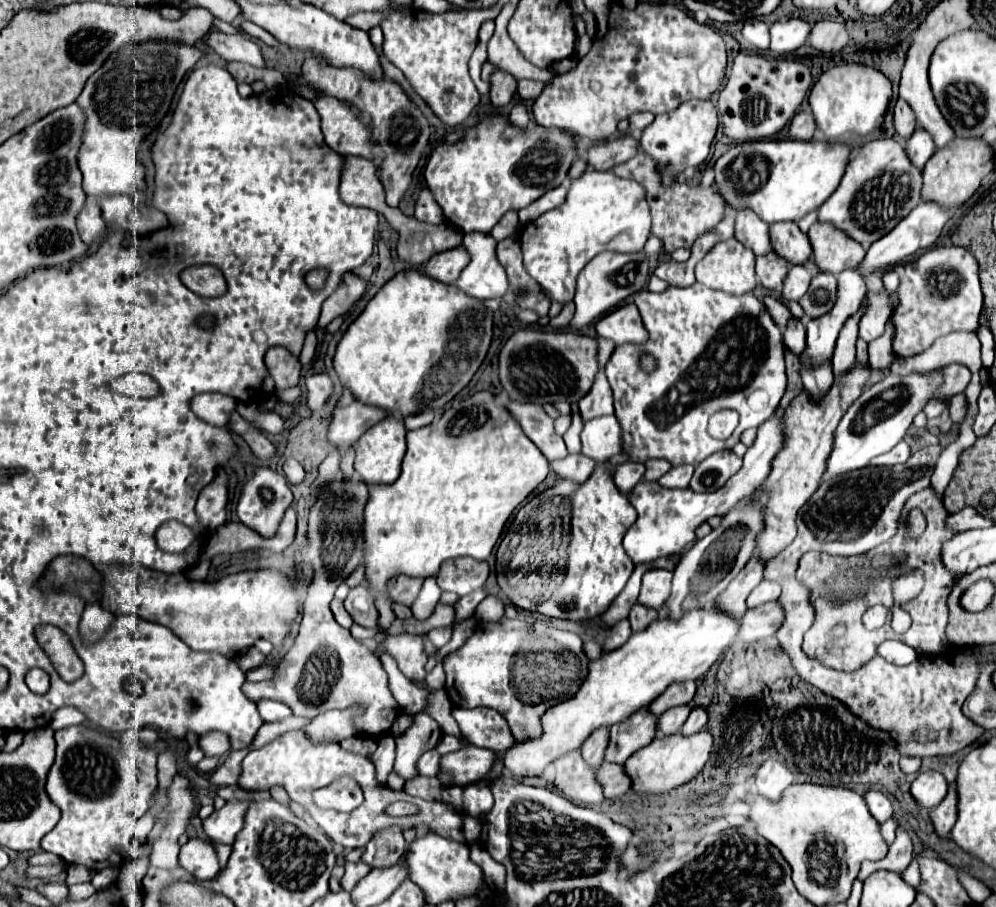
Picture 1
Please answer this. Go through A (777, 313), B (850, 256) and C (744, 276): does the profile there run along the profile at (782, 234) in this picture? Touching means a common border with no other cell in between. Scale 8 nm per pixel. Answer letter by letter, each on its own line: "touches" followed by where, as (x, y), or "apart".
A: apart
B: touches (809, 244)
C: apart

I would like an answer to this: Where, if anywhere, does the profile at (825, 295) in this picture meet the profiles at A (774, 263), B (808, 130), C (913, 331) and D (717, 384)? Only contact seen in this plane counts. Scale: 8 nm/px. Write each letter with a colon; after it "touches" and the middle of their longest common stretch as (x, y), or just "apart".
A: apart
B: apart
C: apart
D: apart

